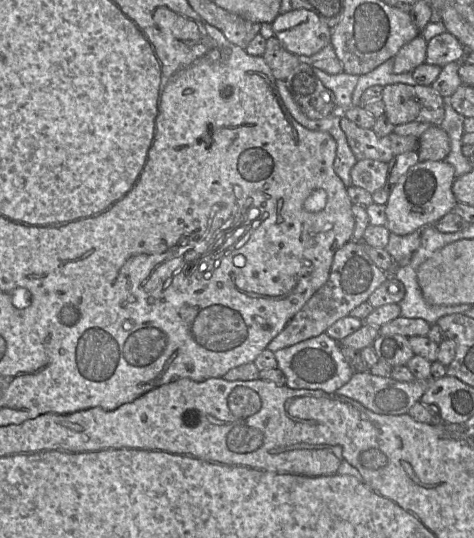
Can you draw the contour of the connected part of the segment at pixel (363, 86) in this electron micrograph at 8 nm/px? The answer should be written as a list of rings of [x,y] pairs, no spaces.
[[[391,58],[375,68],[373,71],[361,75],[358,78],[357,85],[352,94],[352,106],[358,106],[361,104],[362,94],[372,86],[385,87],[393,84],[407,84],[416,85],[416,81],[413,79],[410,73],[395,74],[393,72],[394,58]]]

